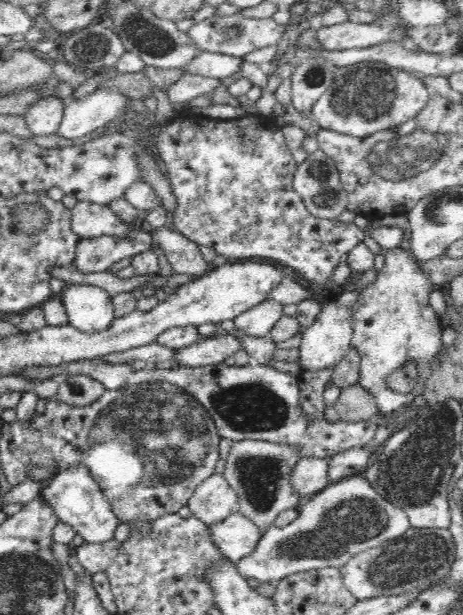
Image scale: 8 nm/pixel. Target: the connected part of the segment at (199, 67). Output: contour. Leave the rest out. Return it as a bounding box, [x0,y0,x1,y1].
[178,51,243,80]

